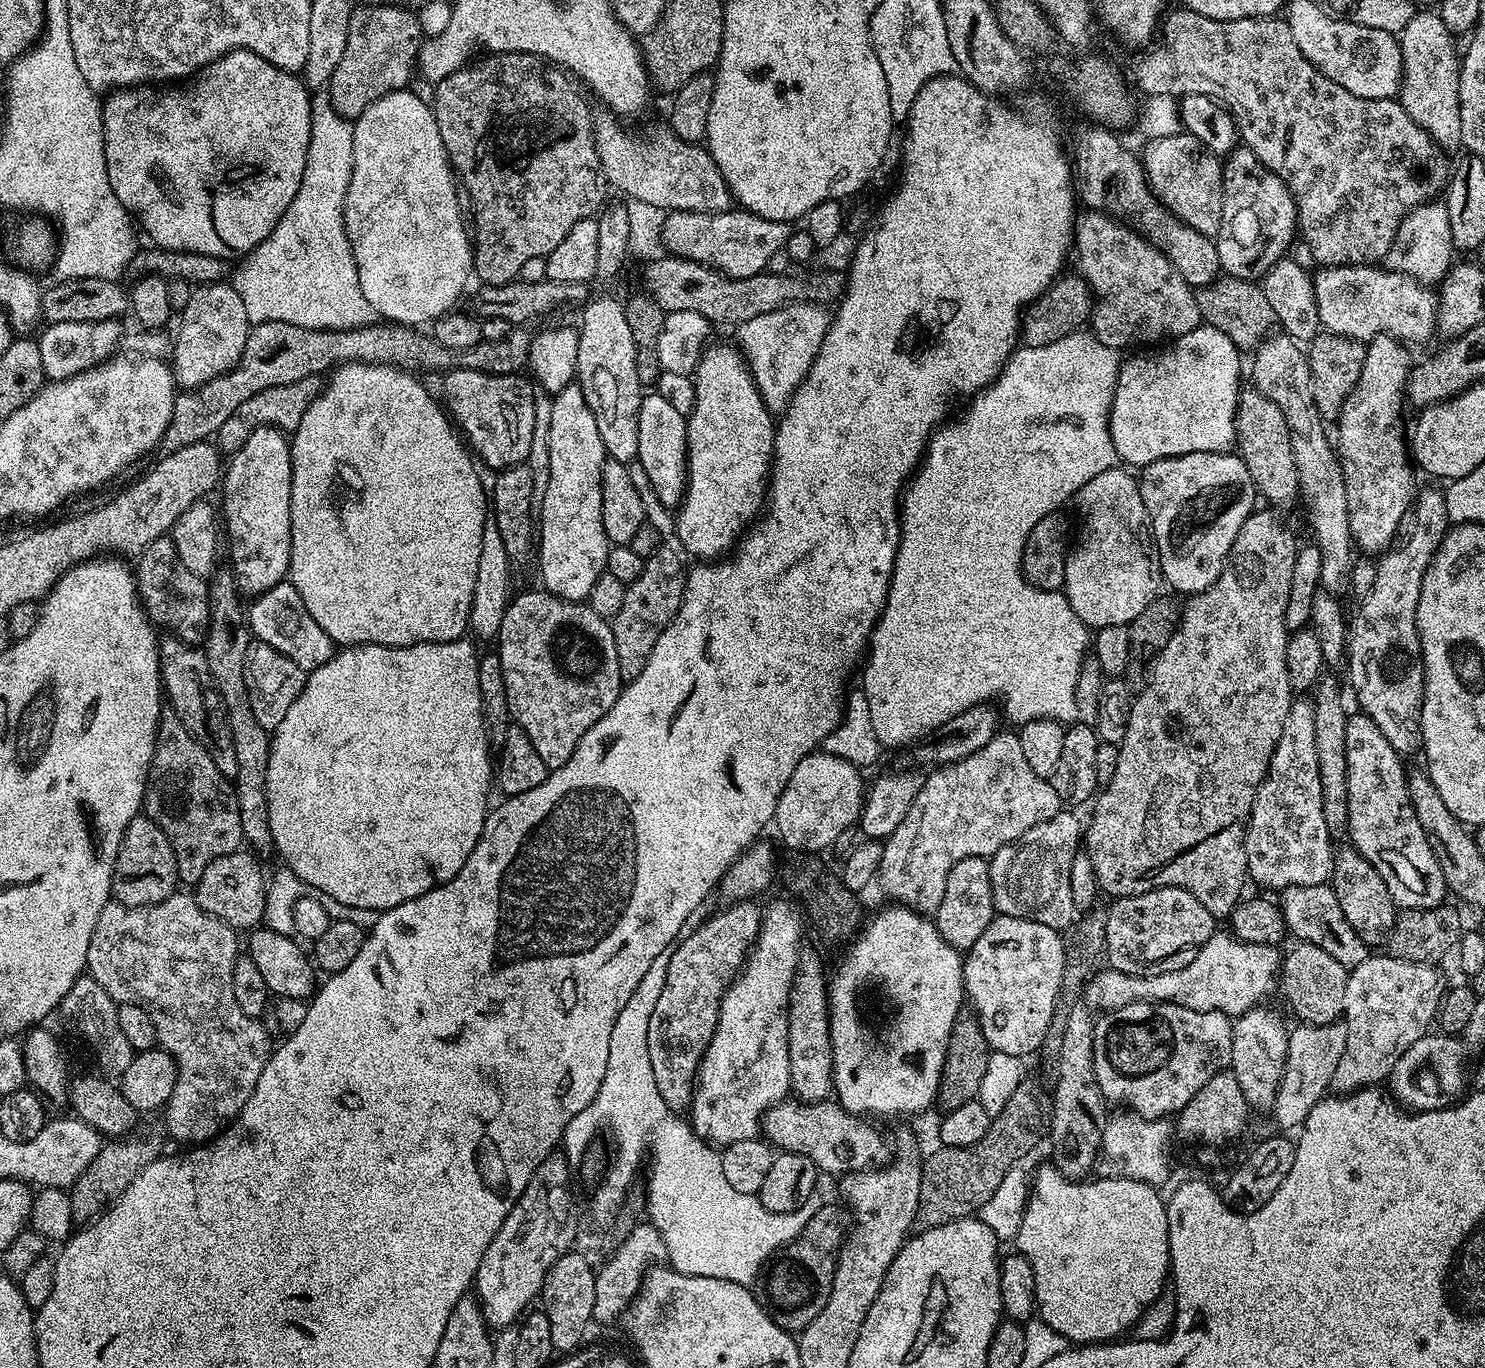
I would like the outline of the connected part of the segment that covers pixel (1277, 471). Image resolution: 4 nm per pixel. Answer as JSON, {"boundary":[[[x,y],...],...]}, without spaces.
{"boundary":[[[1248,386],[1241,391],[1236,407],[1236,443],[1238,454],[1250,470],[1257,493],[1272,504],[1292,504],[1301,495],[1298,466],[1294,462],[1294,450],[1290,446],[1290,430],[1286,418],[1270,398]]]}

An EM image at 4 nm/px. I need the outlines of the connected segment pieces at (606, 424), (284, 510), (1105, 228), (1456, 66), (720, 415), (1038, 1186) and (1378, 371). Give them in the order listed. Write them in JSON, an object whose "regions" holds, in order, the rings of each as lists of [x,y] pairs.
{"regions":[[[[596,296],[583,305],[584,321],[578,324],[580,341],[575,379],[586,398],[586,406],[598,422],[605,453],[611,459],[631,465],[638,454],[638,410],[642,385],[636,369],[634,334],[626,322],[624,304],[612,296]]],[[[256,428],[254,434],[250,434],[250,438],[246,438],[246,442],[242,447],[234,453],[231,453],[229,462],[222,472],[222,492],[224,488],[224,508],[222,504],[222,524],[226,529],[226,552],[232,555],[232,565],[230,571],[232,577],[236,579],[236,586],[245,597],[255,598],[261,596],[266,590],[270,590],[270,586],[281,583],[288,576],[288,567],[290,566],[290,550],[292,549],[292,539],[290,538],[290,494],[292,493],[292,449],[290,440],[280,429]]],[[[1084,210],[1077,215],[1074,264],[1075,260],[1075,271],[1092,288],[1094,297],[1090,331],[1106,346],[1117,350],[1136,350],[1141,346],[1156,346],[1171,341],[1201,327],[1200,311],[1192,285],[1178,275],[1170,261],[1153,244],[1117,217],[1103,210]]],[[[1418,10],[1398,34],[1400,53],[1404,59],[1404,76],[1400,80],[1398,99],[1400,104],[1430,134],[1435,144],[1445,150],[1459,149],[1462,138],[1460,117],[1460,62],[1461,53],[1456,53],[1454,34],[1442,22],[1439,11]]],[[[731,343],[716,344],[705,347],[704,354],[701,356],[696,371],[694,373],[694,383],[696,386],[696,401],[694,410],[688,415],[688,479],[683,497],[678,505],[676,516],[676,536],[680,539],[679,547],[685,553],[689,552],[696,558],[720,558],[725,555],[741,539],[742,533],[761,515],[762,509],[766,504],[766,493],[770,483],[770,473],[772,471],[772,457],[776,451],[776,426],[777,421],[773,413],[768,411],[767,406],[762,402],[760,392],[756,389],[756,383],[752,381],[752,371],[748,369],[744,362],[743,355]]],[[[1048,1162],[1031,1177],[1028,1201],[1024,1210],[1021,1228],[1014,1239],[1014,1244],[1020,1248],[1019,1255],[1027,1256],[1034,1270],[1034,1286],[1036,1287],[1036,1311],[1039,1319],[1046,1322],[1048,1326],[1058,1334],[1064,1336],[1065,1341],[1076,1346],[1085,1344],[1102,1344],[1115,1341],[1123,1332],[1131,1333],[1136,1325],[1140,1323],[1141,1316],[1161,1299],[1164,1283],[1170,1280],[1170,1246],[1168,1245],[1168,1209],[1165,1197],[1159,1196],[1157,1189],[1150,1184],[1144,1184],[1140,1180],[1131,1180],[1125,1176],[1105,1175],[1104,1180],[1072,1180],[1065,1176],[1055,1163]]],[[[1377,336],[1369,341],[1364,350],[1362,378],[1358,378],[1358,386],[1346,398],[1334,424],[1334,444],[1344,472],[1352,543],[1368,558],[1379,557],[1393,547],[1392,539],[1404,515],[1407,512],[1409,515],[1418,492],[1417,473],[1410,463],[1410,444],[1400,417],[1414,367],[1414,359],[1408,352],[1411,352],[1409,345],[1391,336]]]]}

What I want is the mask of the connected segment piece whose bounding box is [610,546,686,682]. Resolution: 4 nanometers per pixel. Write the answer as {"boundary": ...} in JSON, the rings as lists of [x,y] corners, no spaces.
{"boundary":[[[661,546],[645,559],[642,574],[638,574],[634,583],[624,589],[622,610],[618,610],[618,614],[610,621],[614,646],[618,650],[621,681],[636,680],[638,674],[642,674],[646,661],[650,659],[650,650],[654,650],[654,642],[658,642],[662,630],[666,630],[666,626],[680,609],[684,597],[686,564],[680,561],[681,553],[673,548]]]}

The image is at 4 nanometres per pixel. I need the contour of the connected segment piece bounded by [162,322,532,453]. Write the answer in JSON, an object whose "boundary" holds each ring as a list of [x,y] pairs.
{"boundary":[[[290,322],[253,324],[248,330],[242,358],[225,376],[177,395],[170,422],[164,431],[162,448],[165,453],[170,453],[182,450],[182,446],[207,441],[215,437],[222,422],[226,422],[246,398],[254,398],[254,394],[270,390],[270,386],[286,386],[286,382],[320,376],[341,364],[391,364],[393,368],[402,368],[413,374],[419,373],[419,368],[425,368],[428,374],[440,374],[451,368],[469,368],[510,376],[519,373],[528,363],[532,336],[524,331],[523,327],[516,326],[508,331],[506,338],[481,340],[470,346],[470,350],[452,352],[431,335],[424,333],[423,336],[420,333],[423,331],[412,331],[403,324],[391,322],[377,322],[341,332],[306,330],[306,326],[290,326]]]}

